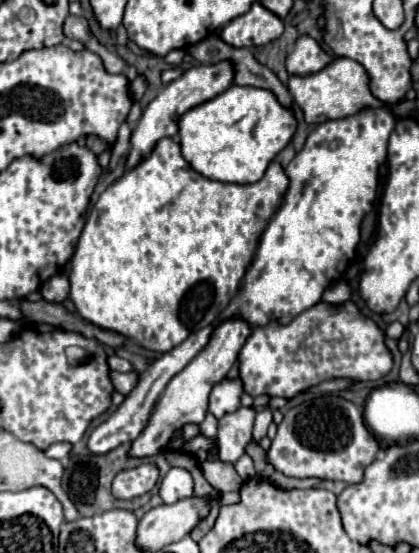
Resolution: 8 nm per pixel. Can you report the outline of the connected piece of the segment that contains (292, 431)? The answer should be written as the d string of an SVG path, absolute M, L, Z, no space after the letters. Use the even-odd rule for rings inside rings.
M320 395L288 409L266 451L266 461L286 477L360 483L366 465L374 461L376 453L378 441L366 429L362 409L344 397Z

